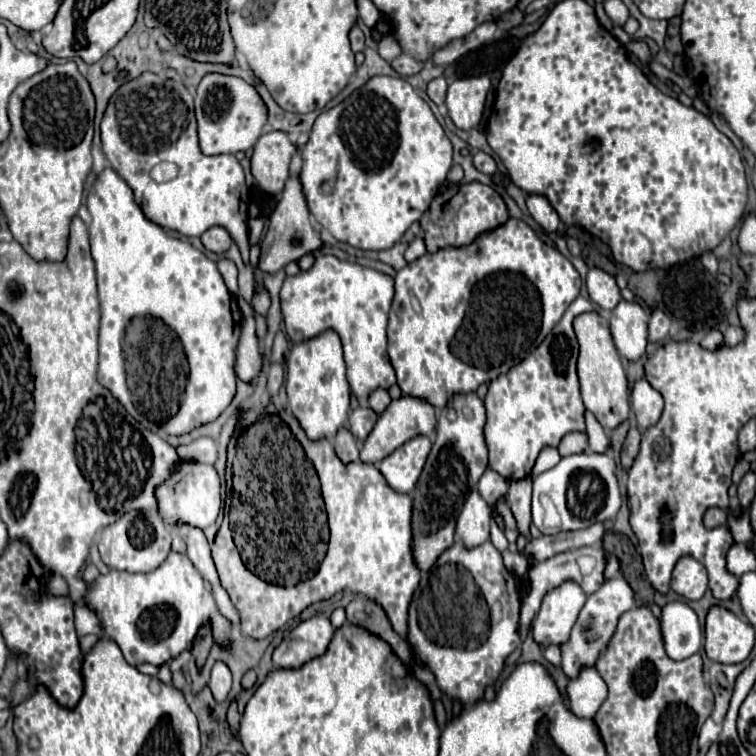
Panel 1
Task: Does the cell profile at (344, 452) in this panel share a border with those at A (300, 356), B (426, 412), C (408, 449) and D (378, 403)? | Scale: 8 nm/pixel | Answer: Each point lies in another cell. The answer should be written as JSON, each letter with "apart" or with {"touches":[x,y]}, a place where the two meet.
{"A":{"touches":[337,431]},"B":{"touches":[359,451]},"C":"apart","D":"apart"}

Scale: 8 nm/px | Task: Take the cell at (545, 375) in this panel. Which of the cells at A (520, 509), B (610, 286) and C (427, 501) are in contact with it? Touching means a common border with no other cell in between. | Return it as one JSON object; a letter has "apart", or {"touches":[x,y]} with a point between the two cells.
{"A":{"touches":[520,478]},"B":{"touches":[593,303]},"C":{"touches":[483,432]}}

